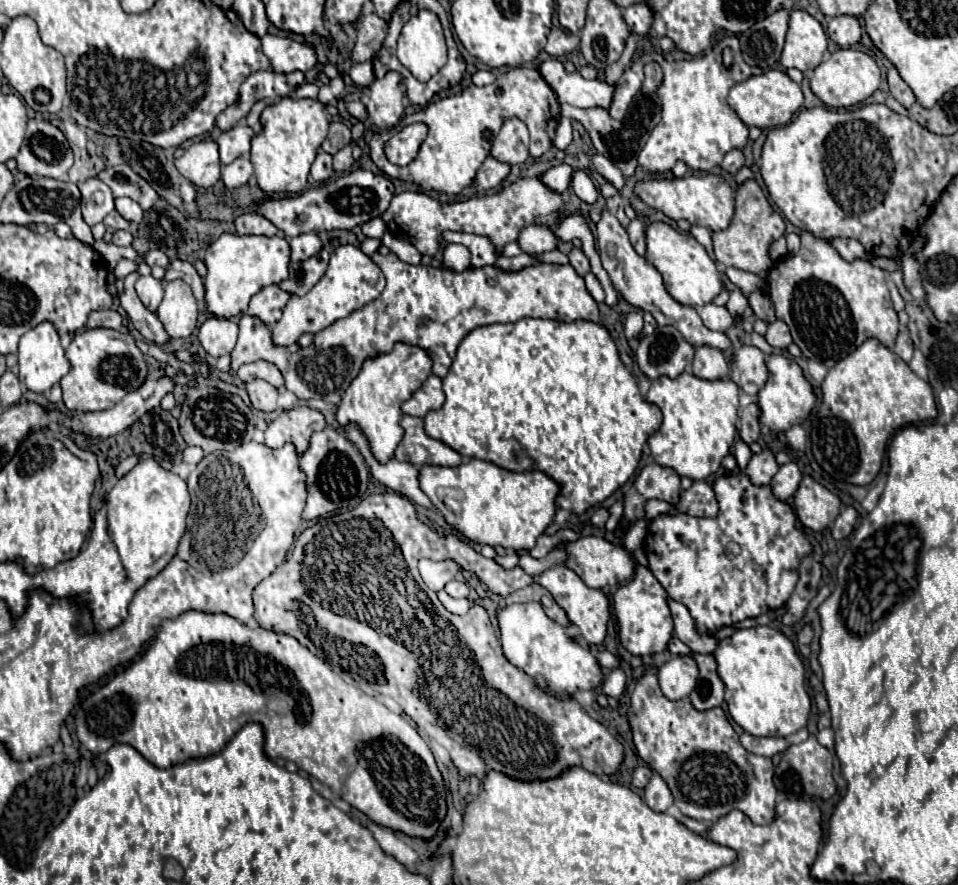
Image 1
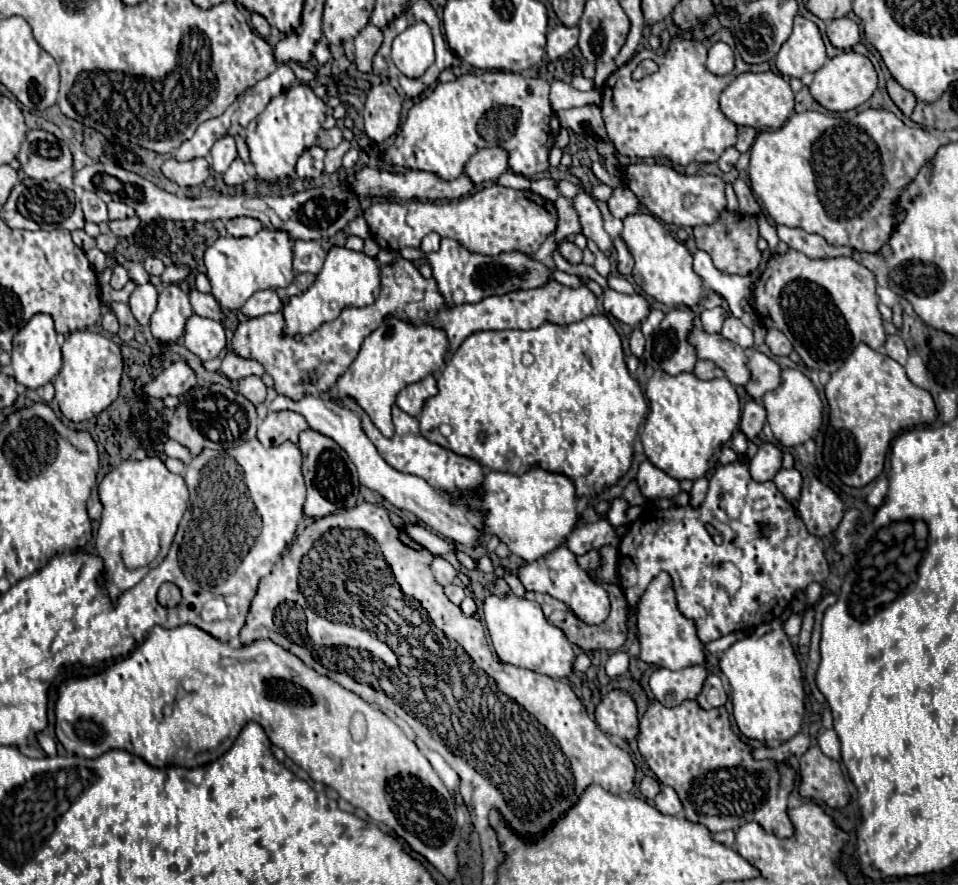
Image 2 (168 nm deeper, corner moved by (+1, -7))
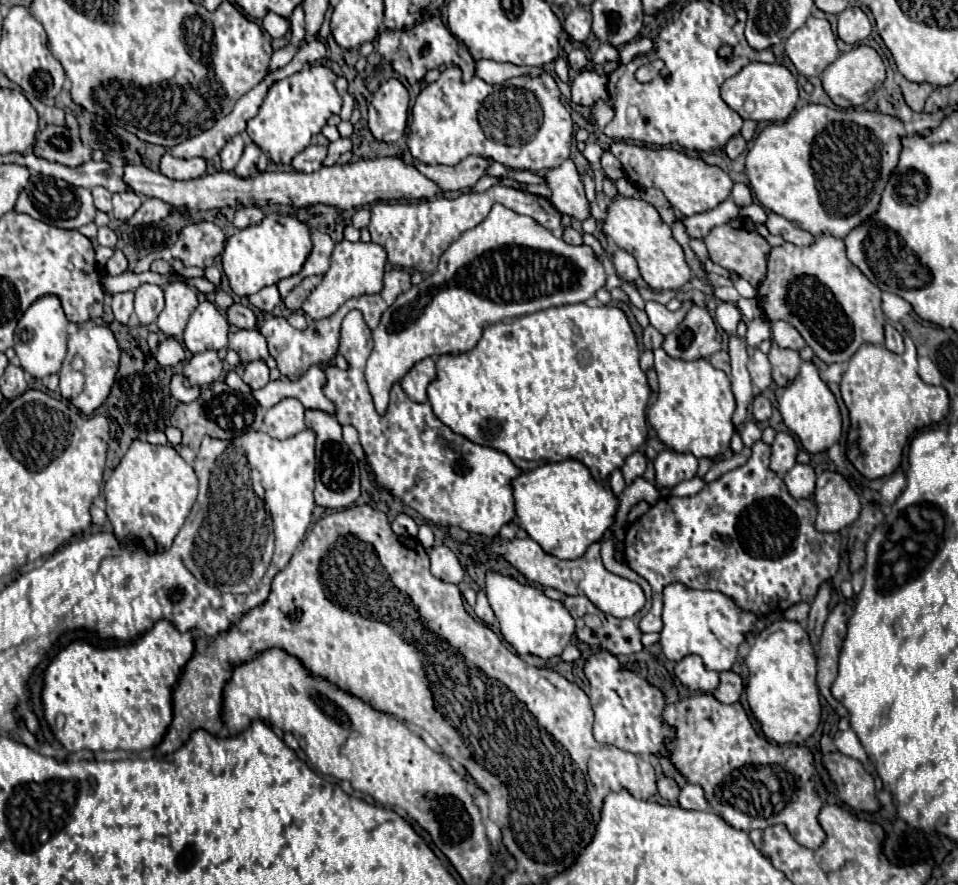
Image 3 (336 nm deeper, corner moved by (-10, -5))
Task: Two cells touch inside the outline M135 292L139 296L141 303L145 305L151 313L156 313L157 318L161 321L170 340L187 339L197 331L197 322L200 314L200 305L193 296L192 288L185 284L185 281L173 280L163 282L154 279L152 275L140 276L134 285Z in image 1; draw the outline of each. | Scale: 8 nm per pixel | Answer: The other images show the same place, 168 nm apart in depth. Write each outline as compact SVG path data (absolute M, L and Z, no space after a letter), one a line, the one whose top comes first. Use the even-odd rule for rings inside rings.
M152 275L140 276L135 282L134 288L145 308L151 313L156 313L157 307L164 297L164 282L154 279Z
M185 281L164 282L164 297L157 307L161 321L170 340L187 339L197 331L200 305L193 296L192 288Z

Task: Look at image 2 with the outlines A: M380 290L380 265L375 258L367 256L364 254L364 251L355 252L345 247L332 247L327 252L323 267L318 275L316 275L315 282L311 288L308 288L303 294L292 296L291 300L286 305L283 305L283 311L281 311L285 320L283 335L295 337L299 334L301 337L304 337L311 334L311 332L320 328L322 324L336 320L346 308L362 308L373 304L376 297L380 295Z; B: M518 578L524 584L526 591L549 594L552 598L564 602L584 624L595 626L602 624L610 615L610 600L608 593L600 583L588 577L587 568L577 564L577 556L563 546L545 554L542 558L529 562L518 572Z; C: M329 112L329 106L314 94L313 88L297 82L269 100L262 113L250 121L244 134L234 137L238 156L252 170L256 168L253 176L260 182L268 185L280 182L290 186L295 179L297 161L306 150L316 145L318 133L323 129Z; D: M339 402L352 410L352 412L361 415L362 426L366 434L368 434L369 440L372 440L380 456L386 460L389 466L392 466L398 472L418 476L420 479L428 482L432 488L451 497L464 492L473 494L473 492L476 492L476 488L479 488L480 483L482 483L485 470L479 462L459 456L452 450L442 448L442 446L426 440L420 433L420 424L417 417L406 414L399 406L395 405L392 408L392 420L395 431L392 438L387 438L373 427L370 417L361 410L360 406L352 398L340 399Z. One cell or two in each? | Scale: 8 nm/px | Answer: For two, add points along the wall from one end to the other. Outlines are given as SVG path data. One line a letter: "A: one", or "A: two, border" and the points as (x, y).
A: one
B: one
C: two, border (243, 134), (249, 149), (251, 165)
D: one

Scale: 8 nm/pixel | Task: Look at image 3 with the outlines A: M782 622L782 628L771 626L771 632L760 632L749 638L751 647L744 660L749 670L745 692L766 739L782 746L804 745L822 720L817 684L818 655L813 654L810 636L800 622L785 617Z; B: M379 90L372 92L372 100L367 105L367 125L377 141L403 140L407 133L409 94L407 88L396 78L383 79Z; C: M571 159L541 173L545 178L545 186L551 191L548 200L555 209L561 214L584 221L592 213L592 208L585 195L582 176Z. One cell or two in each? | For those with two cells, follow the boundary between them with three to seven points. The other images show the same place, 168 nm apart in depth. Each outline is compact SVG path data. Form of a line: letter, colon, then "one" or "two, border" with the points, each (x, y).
A: one
B: one
C: one

